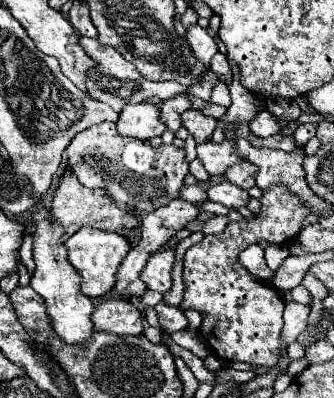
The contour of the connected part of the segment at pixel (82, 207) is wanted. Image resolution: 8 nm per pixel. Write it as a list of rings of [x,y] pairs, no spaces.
[[[65,174],[65,176],[61,176],[59,188],[55,190],[55,198],[53,198],[51,210],[53,210],[53,216],[57,218],[57,222],[65,228],[65,238],[73,236],[77,230],[81,230],[83,226],[89,226],[89,224],[91,224],[93,228],[109,230],[109,232],[121,232],[121,230],[141,228],[141,220],[139,220],[139,216],[137,216],[135,212],[129,212],[129,210],[119,208],[119,206],[113,202],[113,198],[111,198],[103,188],[89,190],[89,188],[81,186],[75,174]]]

